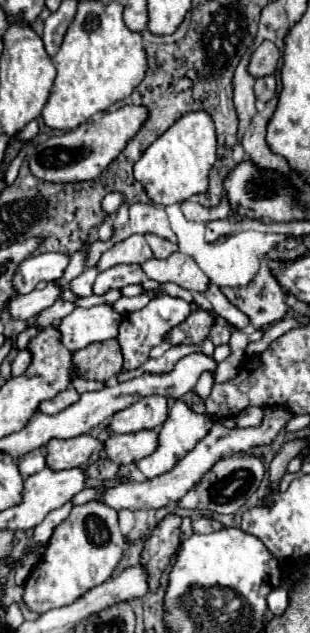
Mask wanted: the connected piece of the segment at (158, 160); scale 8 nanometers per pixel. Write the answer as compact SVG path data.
M189 112L181 116L165 134L161 134L135 162L135 178L143 184L153 204L169 206L189 200L193 194L207 192L209 168L217 158L215 126L207 112Z

